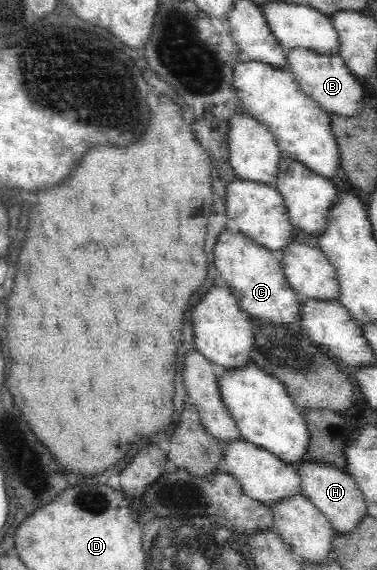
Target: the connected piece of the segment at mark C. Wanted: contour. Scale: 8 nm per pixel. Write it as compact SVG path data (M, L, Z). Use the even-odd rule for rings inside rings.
M227 229L219 232L211 253L217 275L223 278L225 287L237 297L239 306L245 312L273 322L297 322L296 310L300 305L300 295L289 287L275 252L256 244L242 233L233 234Z

